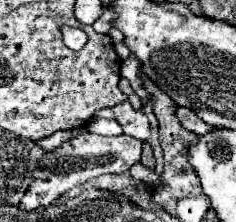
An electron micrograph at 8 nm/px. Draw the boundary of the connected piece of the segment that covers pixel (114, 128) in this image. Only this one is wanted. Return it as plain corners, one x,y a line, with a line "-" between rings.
98,118
98,120
92,120
88,126
90,126
88,130
92,134
100,134
100,136
122,134
122,128
120,128
120,124
116,120
102,120
102,118

